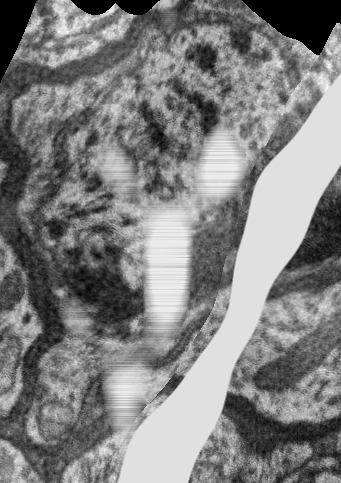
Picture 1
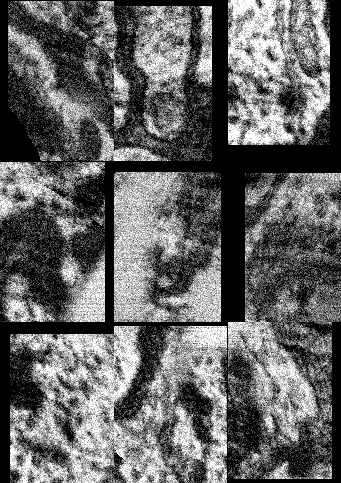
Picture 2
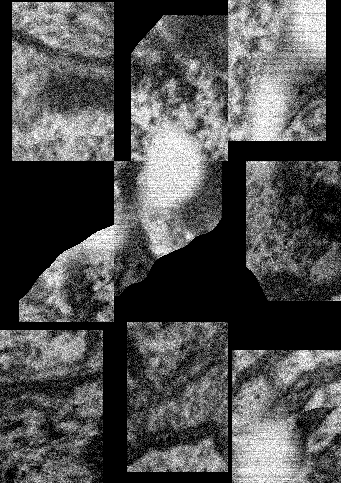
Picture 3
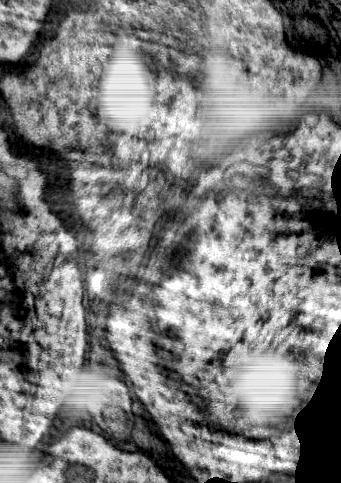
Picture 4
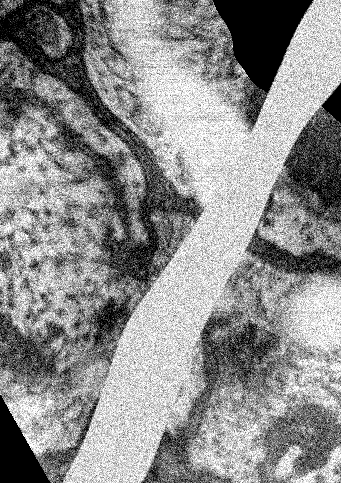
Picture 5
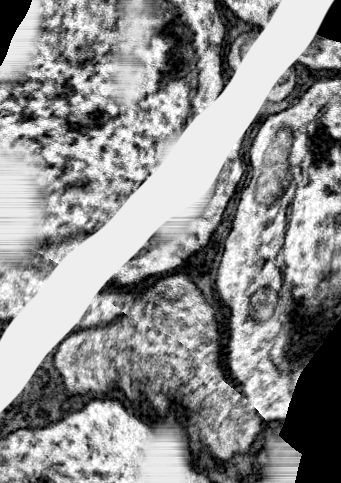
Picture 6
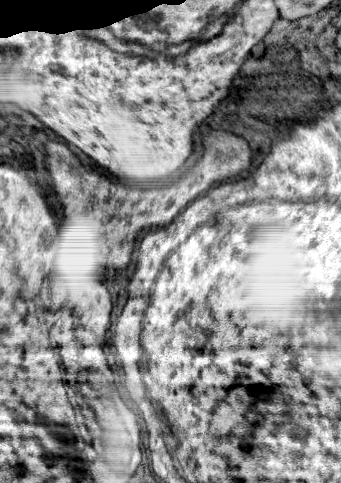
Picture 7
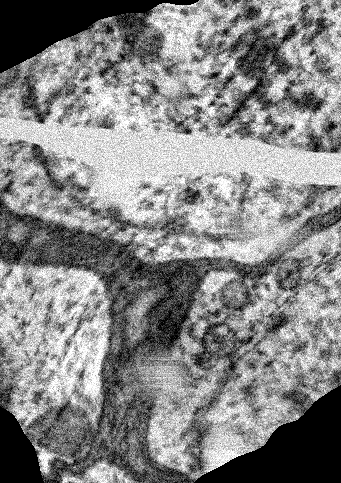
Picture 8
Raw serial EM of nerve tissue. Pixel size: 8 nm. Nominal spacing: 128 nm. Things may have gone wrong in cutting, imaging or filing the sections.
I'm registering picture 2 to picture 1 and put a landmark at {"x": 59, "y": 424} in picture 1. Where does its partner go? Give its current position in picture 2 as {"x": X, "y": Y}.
{"x": 172, "y": 109}

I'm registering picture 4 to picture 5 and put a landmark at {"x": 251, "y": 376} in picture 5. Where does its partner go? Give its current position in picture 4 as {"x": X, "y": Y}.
{"x": 177, "y": 109}

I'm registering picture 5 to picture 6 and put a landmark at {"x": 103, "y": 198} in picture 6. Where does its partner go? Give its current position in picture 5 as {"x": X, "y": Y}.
{"x": 101, "y": 250}

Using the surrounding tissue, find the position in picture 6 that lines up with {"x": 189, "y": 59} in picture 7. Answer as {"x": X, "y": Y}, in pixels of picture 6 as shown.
{"x": 62, "y": 453}

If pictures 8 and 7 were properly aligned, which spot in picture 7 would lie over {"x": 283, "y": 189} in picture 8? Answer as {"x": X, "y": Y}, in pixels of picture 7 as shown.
{"x": 162, "y": 396}

